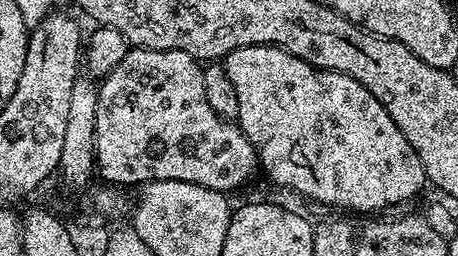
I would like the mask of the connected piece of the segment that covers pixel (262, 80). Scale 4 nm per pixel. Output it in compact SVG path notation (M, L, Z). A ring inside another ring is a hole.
M252 44L243 46L230 52L224 57L223 65L228 78L231 78L231 86L235 86L235 98L239 98L239 114L236 123L239 125L245 137L253 144L253 149L257 152L257 159L263 172L266 172L277 184L282 184L285 188L290 188L293 192L298 192L301 196L306 196L309 200L318 200L321 204L330 204L333 208L350 208L353 214L377 214L380 208L385 208L388 204L401 204L404 200L409 200L421 187L426 187L425 171L407 138L391 122L391 114L367 90L358 80L351 78L342 72L328 72L325 68L312 68L305 60L298 56L293 56L289 52L284 52L282 48L275 48L271 44Z

